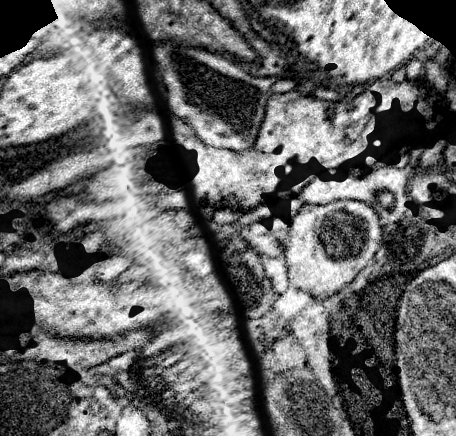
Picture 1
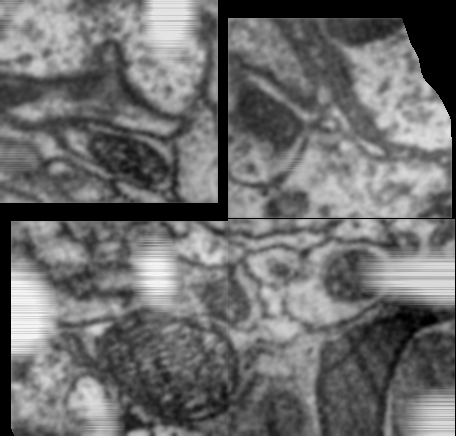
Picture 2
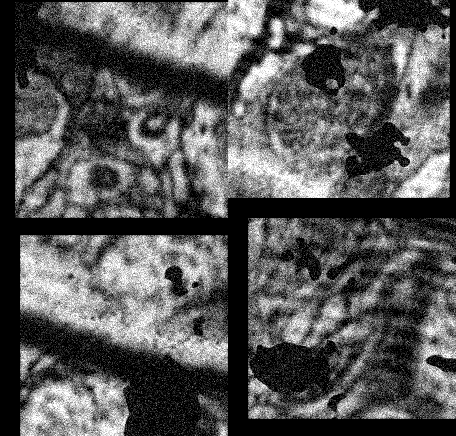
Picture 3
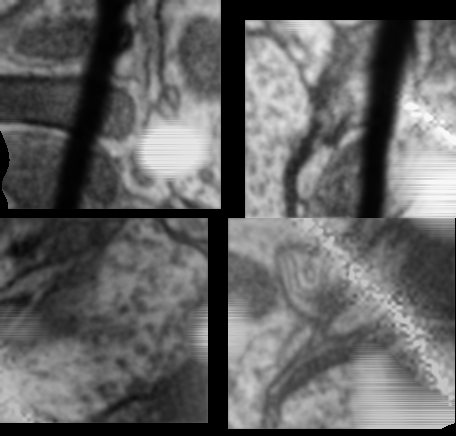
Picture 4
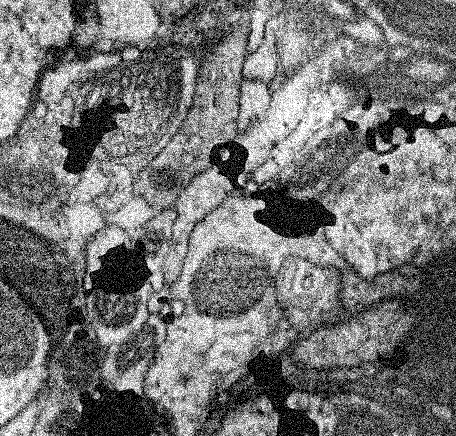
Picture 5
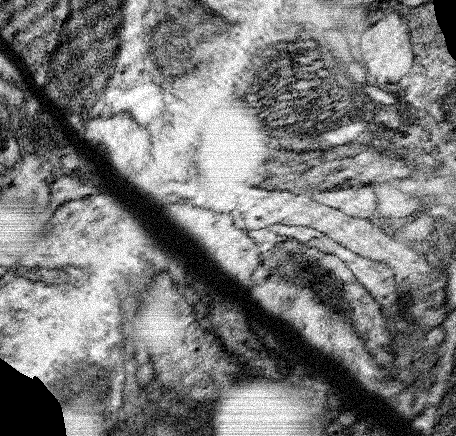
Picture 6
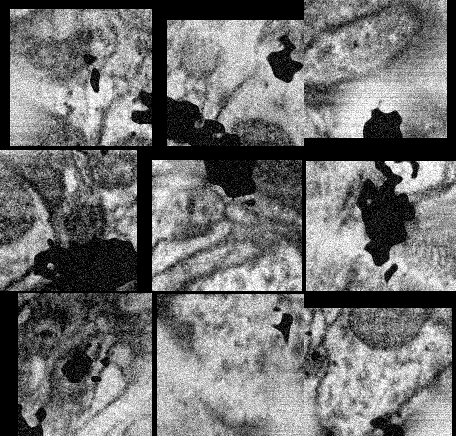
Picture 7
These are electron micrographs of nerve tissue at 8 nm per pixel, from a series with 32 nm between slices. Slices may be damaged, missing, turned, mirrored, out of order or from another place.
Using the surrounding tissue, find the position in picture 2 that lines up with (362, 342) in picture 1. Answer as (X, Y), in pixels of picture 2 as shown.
(354, 373)

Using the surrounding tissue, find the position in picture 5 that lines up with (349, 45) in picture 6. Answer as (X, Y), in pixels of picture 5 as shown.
(105, 54)

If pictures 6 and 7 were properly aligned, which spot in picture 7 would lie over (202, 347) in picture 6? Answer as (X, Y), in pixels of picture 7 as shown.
(367, 29)

